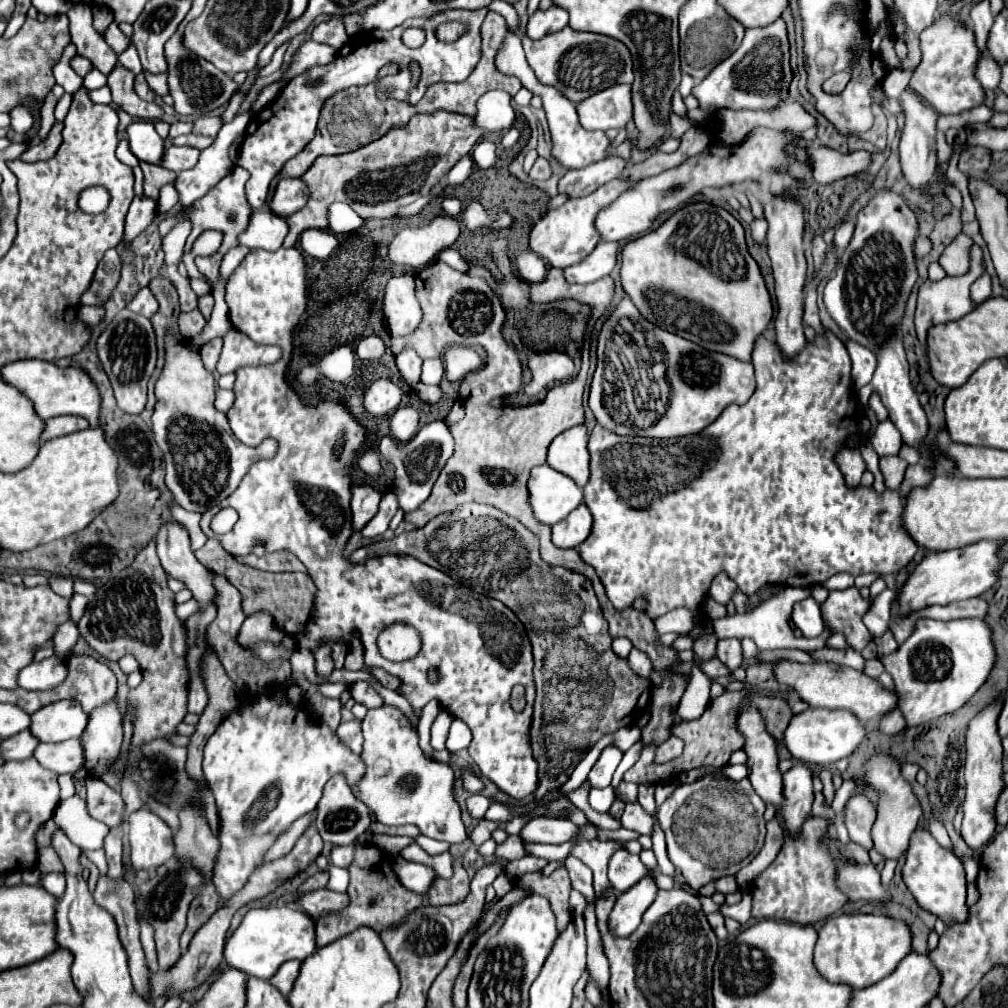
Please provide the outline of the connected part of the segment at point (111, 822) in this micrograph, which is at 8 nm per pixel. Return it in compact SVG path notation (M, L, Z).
M87 779L89 815L107 827L115 827L125 819L125 801L121 793L99 779Z

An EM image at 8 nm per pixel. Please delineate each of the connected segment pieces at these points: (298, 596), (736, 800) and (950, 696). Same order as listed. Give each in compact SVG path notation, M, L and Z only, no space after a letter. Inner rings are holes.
M209 539L205 543L205 547L201 547L195 557L209 567L215 573L225 575L243 595L243 609L247 615L259 611L259 609L267 609L273 617L275 617L275 625L289 633L289 635L297 635L299 631L305 629L307 621L309 621L309 611L305 611L305 601L311 603L313 601L313 579L309 575L303 573L267 573L267 571L259 571L255 567L243 565L239 563L233 555L229 555L221 543L217 543L217 539Z
M707 775L697 779L695 783L679 783L675 791L667 797L667 801L657 809L657 821L667 837L669 859L673 861L675 867L681 869L689 887L699 889L723 875L735 875L741 867L749 863L749 859L753 859L753 855L757 855L763 843L759 829L759 823L765 823L763 813L765 813L765 803L753 791L749 779L733 783L721 775L717 777Z
M919 619L909 639L897 651L879 657L879 661L895 681L895 691L901 695L899 709L907 725L915 727L961 709L989 677L995 663L995 649L991 631L981 619Z

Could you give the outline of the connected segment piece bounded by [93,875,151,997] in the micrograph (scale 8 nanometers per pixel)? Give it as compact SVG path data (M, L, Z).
M101 875L93 897L95 897L95 903L97 905L101 905L103 909L107 909L113 915L113 919L115 919L115 923L119 927L119 939L123 943L123 949L125 949L127 957L129 957L129 971L131 971L131 979L133 979L135 991L139 995L145 995L147 997L147 991L149 991L149 983L147 981L149 981L149 975L151 973L147 969L145 955L143 955L143 947L141 947L141 941L139 941L139 923L135 919L135 905L133 905L133 901L135 901L133 885L127 883L125 877L123 879L109 879L107 875Z

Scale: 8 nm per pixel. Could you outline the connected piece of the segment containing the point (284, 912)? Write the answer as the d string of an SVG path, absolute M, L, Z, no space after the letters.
M265 907L251 909L241 925L227 937L225 943L225 963L231 969L243 971L245 975L257 979L271 979L281 963L289 959L303 961L315 951L315 923L301 911L289 907Z

